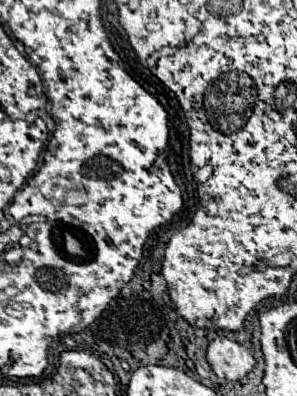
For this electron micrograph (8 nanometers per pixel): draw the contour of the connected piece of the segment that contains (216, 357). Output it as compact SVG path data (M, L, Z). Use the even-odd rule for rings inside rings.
M218 336L208 346L208 362L218 378L224 380L242 380L248 372L254 370L256 360L250 350L246 350L236 340Z

